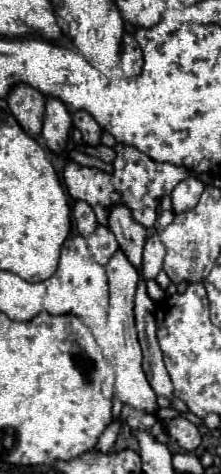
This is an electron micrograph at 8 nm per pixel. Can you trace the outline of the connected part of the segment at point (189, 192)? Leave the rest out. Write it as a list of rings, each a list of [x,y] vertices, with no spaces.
[[[190,175],[188,179],[184,179],[182,183],[178,183],[172,191],[172,205],[174,205],[174,213],[180,213],[180,211],[188,211],[192,209],[200,195],[204,191],[204,183],[200,181],[198,175]]]

